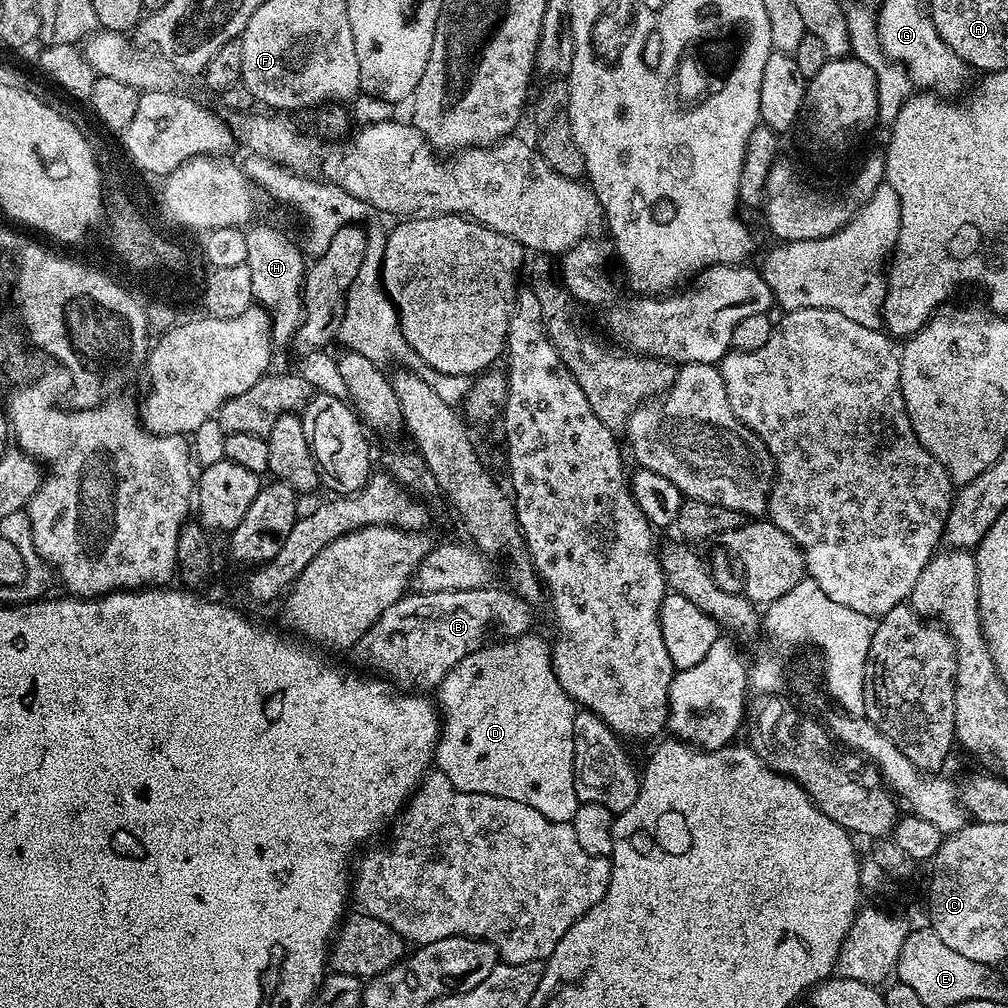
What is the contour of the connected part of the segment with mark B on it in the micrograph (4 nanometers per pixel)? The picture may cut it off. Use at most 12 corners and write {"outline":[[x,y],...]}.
{"outline":[[492,587],[406,594],[355,646],[399,691],[431,693],[471,652],[531,629]]}

